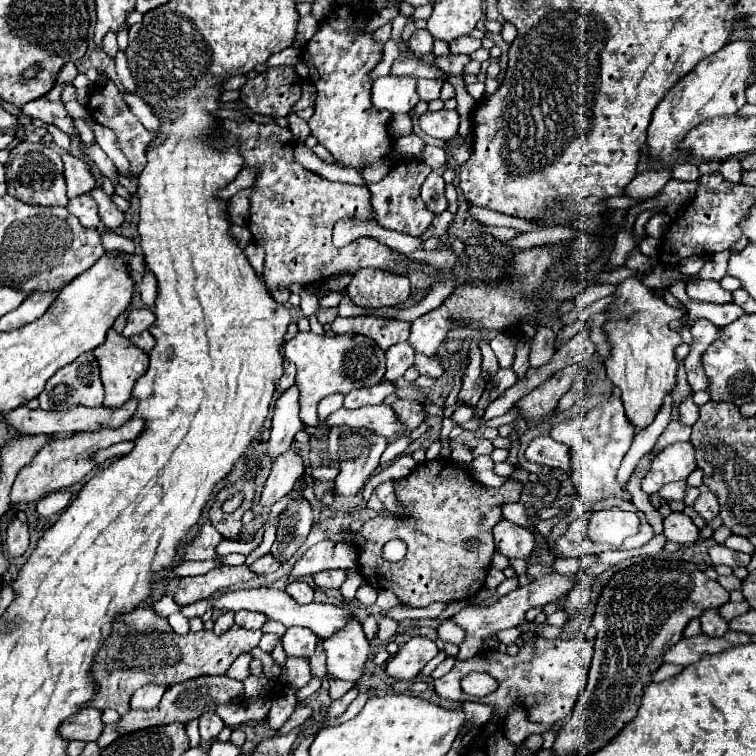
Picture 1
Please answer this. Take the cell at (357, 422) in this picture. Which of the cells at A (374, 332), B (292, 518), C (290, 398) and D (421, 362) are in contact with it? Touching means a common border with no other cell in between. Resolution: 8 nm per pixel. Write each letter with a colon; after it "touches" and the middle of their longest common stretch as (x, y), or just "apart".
A: apart
B: apart
C: apart
D: apart

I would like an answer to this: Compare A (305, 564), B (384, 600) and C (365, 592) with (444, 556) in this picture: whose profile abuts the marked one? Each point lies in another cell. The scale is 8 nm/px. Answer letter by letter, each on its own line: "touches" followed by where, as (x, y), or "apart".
A: touches (358, 558)
B: touches (393, 591)
C: touches (372, 584)

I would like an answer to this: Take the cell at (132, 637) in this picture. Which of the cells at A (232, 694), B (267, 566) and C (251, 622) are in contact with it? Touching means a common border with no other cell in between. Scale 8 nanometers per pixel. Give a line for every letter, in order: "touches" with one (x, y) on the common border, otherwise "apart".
A: touches (195, 678)
B: apart
C: touches (246, 628)

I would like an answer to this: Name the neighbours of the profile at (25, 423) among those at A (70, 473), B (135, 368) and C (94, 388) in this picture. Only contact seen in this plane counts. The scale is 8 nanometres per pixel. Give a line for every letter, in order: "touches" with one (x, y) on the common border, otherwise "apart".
A: touches (101, 428)
B: touches (115, 408)
C: touches (70, 407)

